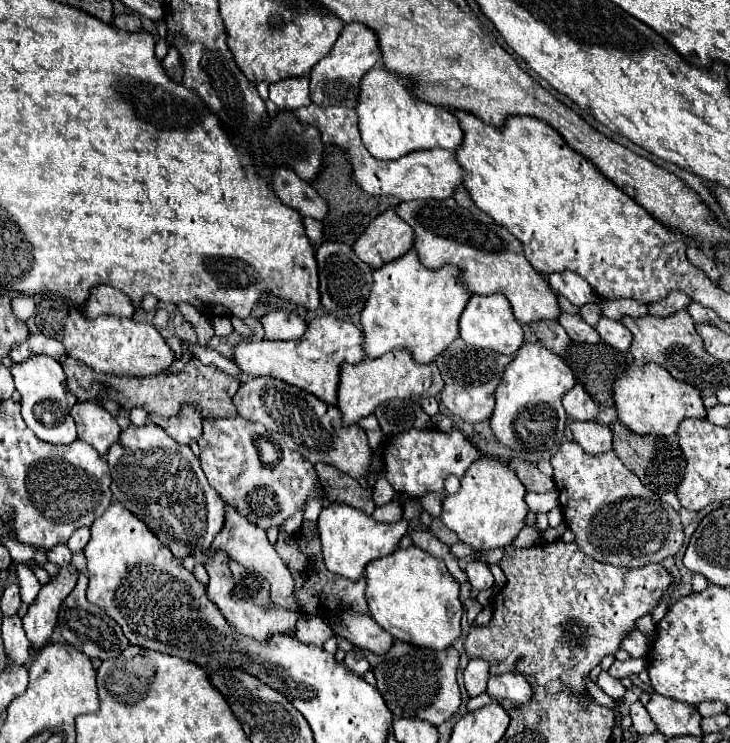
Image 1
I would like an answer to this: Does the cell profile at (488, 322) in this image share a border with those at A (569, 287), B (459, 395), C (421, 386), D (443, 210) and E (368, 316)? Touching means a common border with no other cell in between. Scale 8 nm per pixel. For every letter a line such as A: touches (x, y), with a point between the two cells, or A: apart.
A: apart
B: touches (483, 348)
C: apart
D: touches (506, 298)
E: touches (461, 314)

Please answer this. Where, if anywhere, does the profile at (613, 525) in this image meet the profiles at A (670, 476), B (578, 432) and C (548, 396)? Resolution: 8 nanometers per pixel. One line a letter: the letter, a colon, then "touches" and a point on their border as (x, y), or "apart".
A: touches (634, 473)
B: touches (587, 451)
C: touches (556, 451)

